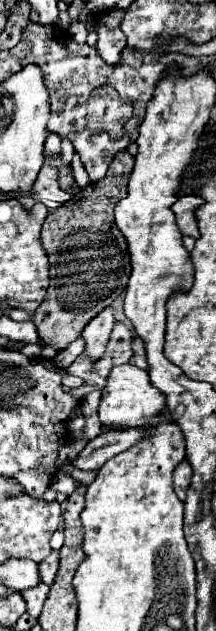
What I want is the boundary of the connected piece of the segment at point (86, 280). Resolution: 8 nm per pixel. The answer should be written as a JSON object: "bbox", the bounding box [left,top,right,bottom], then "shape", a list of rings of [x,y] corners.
{"bbox":[32,151,134,353],"shape":[[[120,151],[108,167],[108,173],[102,181],[90,183],[68,203],[58,207],[56,211],[48,213],[44,227],[42,227],[42,247],[50,257],[50,287],[42,301],[42,305],[32,315],[32,321],[38,329],[38,337],[42,343],[54,347],[58,353],[64,351],[72,341],[76,341],[90,319],[94,319],[102,309],[114,303],[114,299],[126,289],[130,277],[130,255],[126,247],[126,239],[122,237],[120,229],[114,223],[114,207],[126,195],[128,177],[132,173],[134,159],[128,151]]]}

